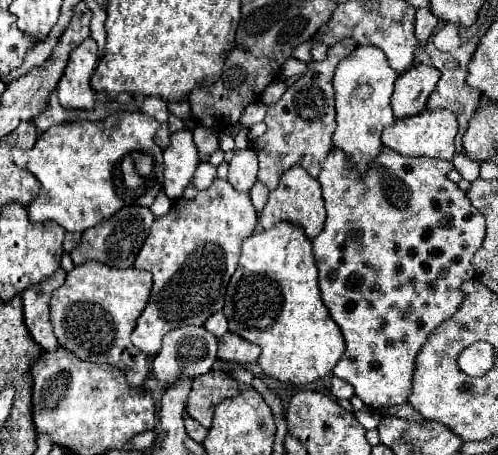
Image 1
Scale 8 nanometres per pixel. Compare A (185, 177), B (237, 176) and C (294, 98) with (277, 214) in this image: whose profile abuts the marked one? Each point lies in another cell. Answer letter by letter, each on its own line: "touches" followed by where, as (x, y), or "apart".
A: apart
B: apart
C: touches (290, 168)

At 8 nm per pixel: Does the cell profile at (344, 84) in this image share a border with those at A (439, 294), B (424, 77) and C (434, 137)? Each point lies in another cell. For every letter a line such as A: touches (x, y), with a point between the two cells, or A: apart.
A: touches (355, 167)
B: touches (390, 98)
C: touches (382, 132)

